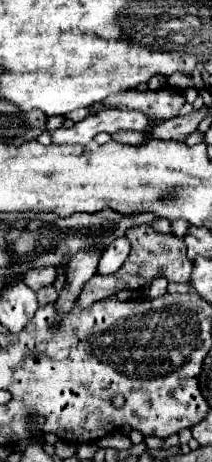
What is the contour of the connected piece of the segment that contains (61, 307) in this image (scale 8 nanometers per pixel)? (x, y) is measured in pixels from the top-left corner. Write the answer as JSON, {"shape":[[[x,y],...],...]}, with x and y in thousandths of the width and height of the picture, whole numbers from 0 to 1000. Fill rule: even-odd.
{"shape":[[[448,541],[429,545],[373,545],[354,550],[354,558],[335,558],[335,567],[316,571],[316,606],[307,606],[307,623],[278,636],[278,649],[259,658],[259,667],[307,680],[316,671],[335,671],[354,658],[354,645],[373,636],[373,628],[392,623],[392,615],[458,589],[458,571],[467,571],[476,550]]]}

